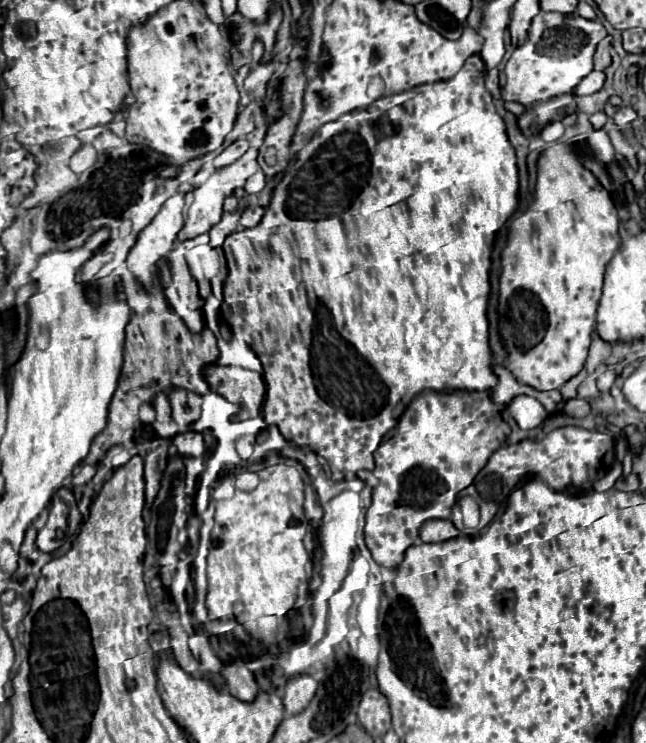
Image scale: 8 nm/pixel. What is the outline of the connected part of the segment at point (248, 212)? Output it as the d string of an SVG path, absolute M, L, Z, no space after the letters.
M249 204L239 222L241 222L243 228L253 228L253 226L257 226L261 222L263 214L265 214L265 210L259 204Z

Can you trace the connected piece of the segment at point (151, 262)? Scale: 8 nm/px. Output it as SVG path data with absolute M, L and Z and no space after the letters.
M177 192L175 196L171 196L163 206L161 210L157 212L157 216L151 220L151 224L147 224L139 236L137 236L137 242L135 246L129 250L127 254L127 268L135 274L135 278L141 282L143 288L149 288L151 286L151 278L157 274L159 270L159 262L163 260L163 256L167 256L167 252L173 248L175 244L175 238L177 238L177 232L183 228L183 216L177 216L177 214L183 214L183 206L185 206L185 194Z

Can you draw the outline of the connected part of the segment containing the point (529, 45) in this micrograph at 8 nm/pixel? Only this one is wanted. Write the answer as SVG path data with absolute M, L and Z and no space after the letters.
M539 12L529 28L527 42L513 50L505 64L503 98L533 106L559 94L569 94L593 70L593 54L607 30L597 20L587 20L577 12Z

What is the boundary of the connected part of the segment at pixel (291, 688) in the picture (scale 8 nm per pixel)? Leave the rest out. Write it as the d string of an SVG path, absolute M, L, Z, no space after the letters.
M303 674L287 680L285 696L283 696L285 716L301 712L311 702L311 696L315 696L315 690L317 690L317 680L313 680L311 676Z

